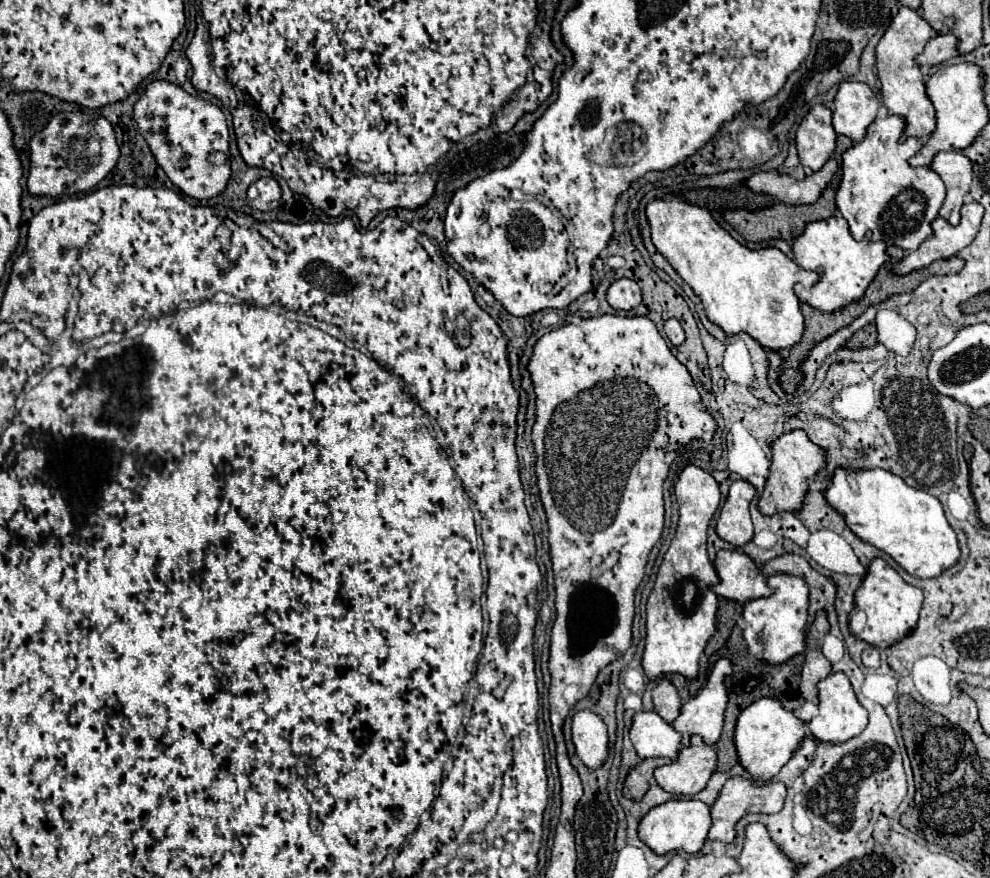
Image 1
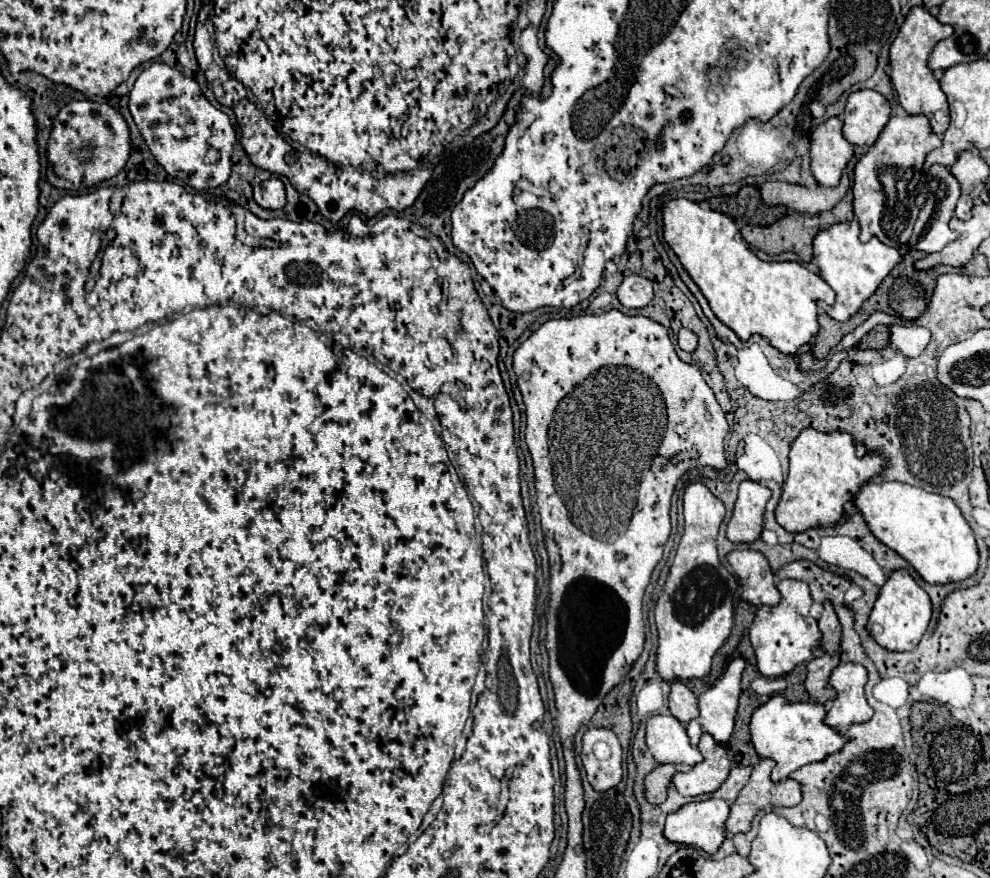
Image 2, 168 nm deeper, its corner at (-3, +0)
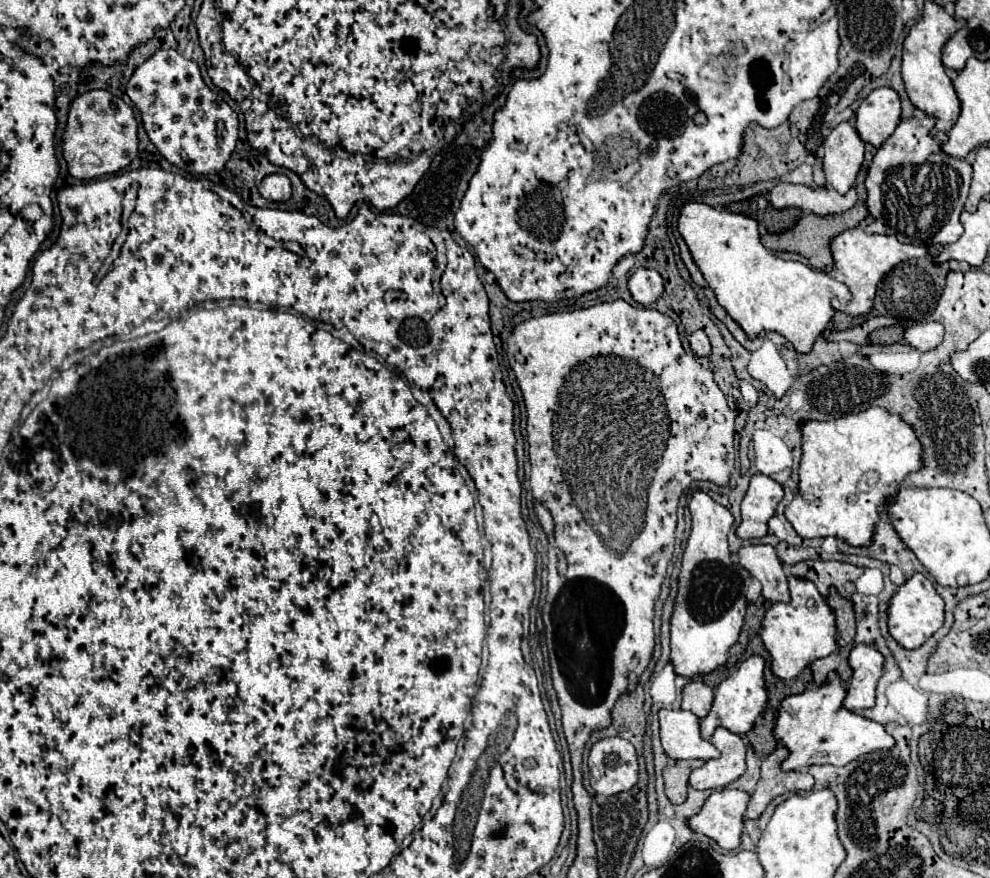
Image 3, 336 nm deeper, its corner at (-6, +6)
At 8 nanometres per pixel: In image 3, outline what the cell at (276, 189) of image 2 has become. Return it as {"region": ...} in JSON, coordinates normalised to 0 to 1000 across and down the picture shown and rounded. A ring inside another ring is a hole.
{"region":[[[272,198],[266,203],[264,212],[262,212],[262,221],[268,228],[276,228],[276,230],[286,230],[294,226],[294,207],[288,198]]]}

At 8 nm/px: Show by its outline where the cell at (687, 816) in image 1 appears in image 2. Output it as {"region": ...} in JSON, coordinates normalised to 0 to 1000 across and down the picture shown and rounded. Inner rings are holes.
{"region":[[[703,911],[675,927],[671,952],[677,959],[705,964],[715,973],[723,973],[733,954],[733,934],[737,916],[733,911]]]}

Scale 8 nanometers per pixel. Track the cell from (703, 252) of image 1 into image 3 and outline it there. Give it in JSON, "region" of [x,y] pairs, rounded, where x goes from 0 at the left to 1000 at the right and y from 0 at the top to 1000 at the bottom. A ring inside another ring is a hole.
{"region":[[[694,230],[684,251],[686,267],[690,269],[692,278],[696,280],[696,287],[702,296],[702,301],[708,305],[708,312],[716,328],[722,333],[724,344],[732,351],[732,355],[753,376],[757,385],[765,385],[769,378],[787,378],[793,383],[805,401],[817,401],[823,385],[837,371],[839,360],[843,353],[839,351],[841,339],[841,323],[843,319],[809,298],[795,298],[785,292],[781,292],[769,276],[767,276],[767,262],[765,253],[753,244],[740,244],[734,239],[726,239],[720,235],[714,235],[710,230]]]}

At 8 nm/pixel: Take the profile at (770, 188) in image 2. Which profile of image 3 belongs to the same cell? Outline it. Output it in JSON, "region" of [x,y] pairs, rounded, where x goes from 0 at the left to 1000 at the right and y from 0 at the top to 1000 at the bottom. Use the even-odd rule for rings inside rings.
{"region":[[[785,210],[777,216],[775,226],[783,237],[805,235],[805,237],[821,241],[825,246],[854,241],[854,239],[862,237],[866,230],[864,214],[858,214],[856,221],[847,221],[845,216],[841,216],[837,212],[817,214],[811,210]]]}

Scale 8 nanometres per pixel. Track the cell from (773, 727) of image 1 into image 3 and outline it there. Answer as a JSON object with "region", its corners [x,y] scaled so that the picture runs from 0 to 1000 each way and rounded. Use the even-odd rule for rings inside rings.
{"region":[[[839,772],[839,777],[835,777],[833,781],[827,784],[819,784],[813,786],[811,790],[805,793],[795,793],[783,815],[783,827],[781,827],[781,838],[785,845],[789,845],[795,854],[797,861],[791,866],[789,877],[811,877],[819,870],[841,870],[841,872],[854,872],[856,868],[868,863],[870,859],[876,859],[878,854],[896,854],[902,850],[902,841],[892,831],[890,825],[872,818],[870,813],[858,811],[852,806],[852,795],[854,795],[854,786],[847,772]]]}

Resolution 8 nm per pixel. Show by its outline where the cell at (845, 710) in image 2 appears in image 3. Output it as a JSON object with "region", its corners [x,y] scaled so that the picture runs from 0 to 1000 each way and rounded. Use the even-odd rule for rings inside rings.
{"region":[[[866,733],[858,745],[858,759],[862,770],[858,774],[852,806],[868,811],[884,804],[884,779],[892,765],[892,747],[874,733]]]}

